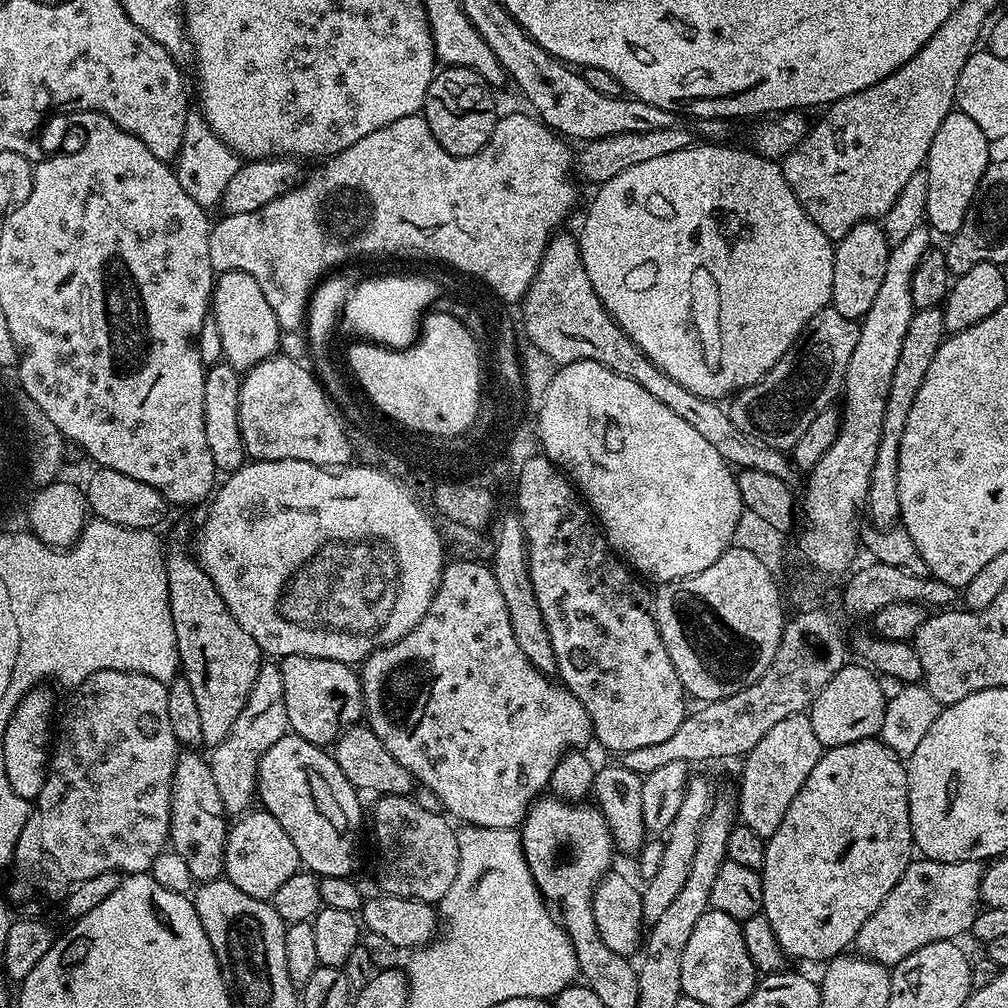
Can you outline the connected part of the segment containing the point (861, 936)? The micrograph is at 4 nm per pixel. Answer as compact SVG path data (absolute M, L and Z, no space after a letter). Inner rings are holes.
M913 859L902 874L898 886L886 894L882 906L866 918L866 926L858 930L854 948L859 955L877 960L879 964L894 966L902 962L914 950L930 946L930 942L956 940L960 935L971 933L974 918L982 910L980 883L985 865L980 862L938 862L937 860Z

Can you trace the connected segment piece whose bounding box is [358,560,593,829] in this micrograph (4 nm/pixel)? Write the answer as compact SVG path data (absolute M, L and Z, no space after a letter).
M456 560L453 564L452 561L445 563L444 573L440 576L440 585L436 587L432 605L428 607L428 612L422 618L422 622L414 626L408 634L402 638L398 638L398 642L388 644L384 648L378 648L376 651L371 652L371 654L359 665L358 675L360 677L360 689L364 695L363 719L366 721L368 727L372 729L372 733L382 741L386 746L386 750L390 750L390 754L394 754L394 759L397 760L399 765L406 766L406 770L410 770L413 781L415 781L419 787L429 788L430 790L434 790L434 794L438 794L438 802L442 802L444 812L447 813L449 817L455 818L455 816L457 816L457 818L460 819L458 821L463 822L465 825L519 829L521 825L523 825L524 817L527 816L529 808L532 807L537 797L548 788L550 774L554 774L554 766L558 766L558 762L564 757L565 752L579 749L581 746L584 746L587 740L591 741L593 739L592 723L590 722L590 714L586 714L586 706L582 706L582 702L578 702L578 698L574 698L574 694L568 691L563 684L557 682L555 679L549 678L545 673L539 672L530 662L530 658L526 658L526 654L522 654L522 650L518 647L518 641L514 638L514 630L510 626L510 614L506 610L506 598L502 598L502 590L498 590L496 576L487 563L479 564L476 560Z

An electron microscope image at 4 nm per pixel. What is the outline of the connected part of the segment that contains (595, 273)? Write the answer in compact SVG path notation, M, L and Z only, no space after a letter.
M696 142L691 147L680 149L672 154L663 154L662 157L647 159L646 162L640 162L638 165L630 166L628 169L622 170L616 177L610 178L609 181L601 183L595 190L596 197L592 200L592 205L588 208L588 213L584 216L584 225L578 231L578 243L580 246L580 257L586 266L586 274L590 278L590 286L594 286L594 294L598 294L598 298L604 304L605 310L616 321L621 330L631 338L631 340L644 351L647 356L655 362L655 364L664 371L670 378L674 378L674 382L686 386L686 390L690 390L690 394L698 394L707 400L723 401L725 398L731 397L733 394L741 392L742 389L748 388L754 382L758 382L777 364L782 358L782 354L786 354L792 348L794 341L799 338L801 330L806 326L806 322L810 322L810 318L814 318L814 314L818 314L818 310L829 307L832 298L832 283L834 282L834 244L828 239L826 234L822 234L822 230L818 230L818 226L814 226L814 222L806 214L806 210L802 210L802 206L798 202L798 198L794 198L794 190L790 190L790 182L786 182L784 177L784 169L775 159L768 159L760 156L755 150L747 150L744 148L732 148L733 146L725 146L722 144L713 144L711 142Z

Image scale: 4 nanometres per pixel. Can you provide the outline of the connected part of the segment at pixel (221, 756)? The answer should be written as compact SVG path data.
M261 663L258 678L254 686L250 686L250 698L246 698L246 706L242 706L242 714L234 718L234 726L228 737L211 749L210 763L214 783L218 786L218 794L222 796L225 813L240 814L251 805L248 803L257 795L256 779L262 754L270 750L270 746L274 746L278 738L289 735L289 732L286 698L282 690L279 663Z

